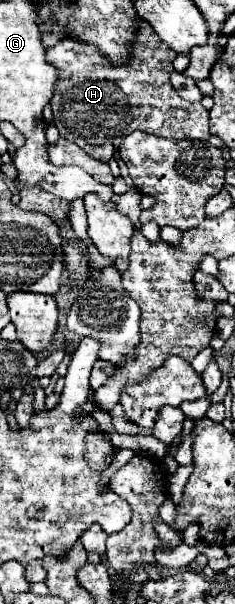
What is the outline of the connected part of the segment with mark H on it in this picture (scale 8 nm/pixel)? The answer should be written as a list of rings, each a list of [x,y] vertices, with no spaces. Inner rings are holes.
[[[136,18],[138,32],[130,50],[130,58],[122,66],[110,64],[94,44],[82,44],[70,36],[52,46],[46,54],[50,64],[58,66],[58,84],[52,96],[54,124],[60,136],[76,142],[84,152],[98,160],[110,160],[120,148],[122,140],[134,132],[142,130],[162,138],[192,138],[208,140],[208,110],[202,104],[190,104],[178,96],[170,84],[170,72],[176,52],[164,44],[156,32],[142,18]],[[160,110],[160,118],[152,124],[158,128],[148,128],[148,118],[152,112]]]

